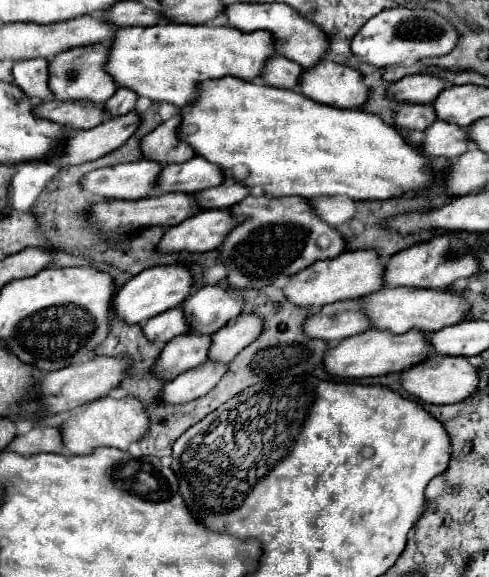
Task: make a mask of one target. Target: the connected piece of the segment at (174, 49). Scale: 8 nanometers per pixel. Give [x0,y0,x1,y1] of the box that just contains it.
[106,24,274,108]

